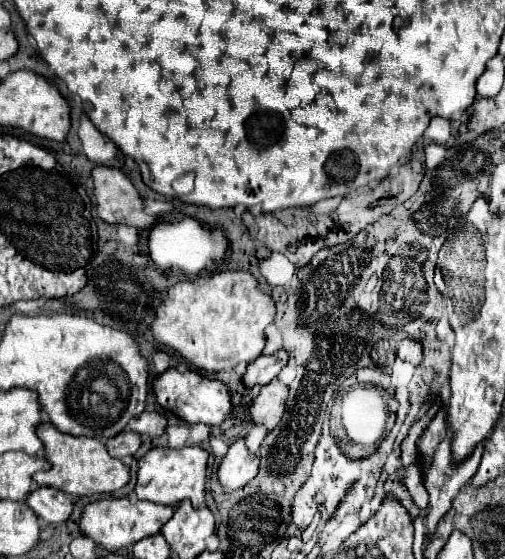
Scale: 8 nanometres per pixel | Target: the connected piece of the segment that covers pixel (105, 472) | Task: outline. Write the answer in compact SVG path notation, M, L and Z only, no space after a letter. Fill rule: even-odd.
M41 422L37 426L37 436L45 446L45 460L51 462L51 468L47 472L39 472L33 476L33 482L37 486L51 486L71 496L91 496L103 492L109 494L113 490L123 488L129 482L129 468L121 460L111 458L105 444L101 444L99 438L63 434L49 422Z

